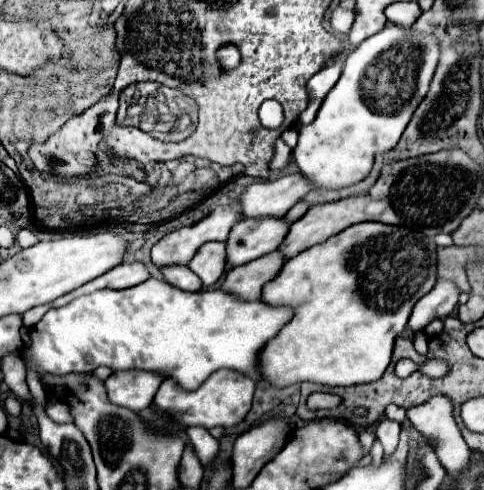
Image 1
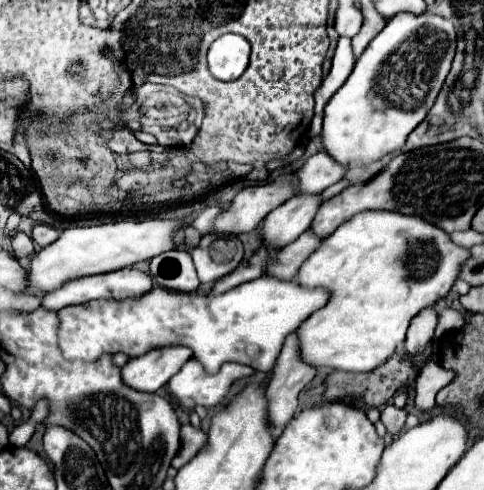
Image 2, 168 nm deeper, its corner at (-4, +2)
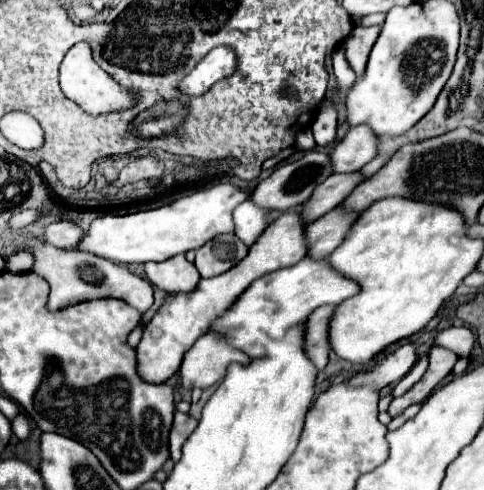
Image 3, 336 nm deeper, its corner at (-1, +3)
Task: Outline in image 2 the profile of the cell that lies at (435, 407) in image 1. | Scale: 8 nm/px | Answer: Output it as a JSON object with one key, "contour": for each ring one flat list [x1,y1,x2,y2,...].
{"contour":[[428,359,426,365,422,367,420,375,416,377,416,383,414,383,414,393,416,393,416,399,414,399,414,405,416,409,420,411,430,411,436,403,434,403,434,397,436,393,448,385,452,381,454,373,452,371,446,371,442,369,436,361]]}

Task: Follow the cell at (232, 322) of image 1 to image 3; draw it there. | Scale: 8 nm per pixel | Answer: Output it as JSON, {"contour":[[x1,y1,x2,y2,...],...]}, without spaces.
{"contour":[[307,256,295,266,281,268,253,282,249,286,249,292,243,292,229,308,229,312,211,326,211,330,223,334,235,348,241,348,251,358,261,358,267,354,269,338,275,340,291,326,303,322,317,306,341,304,359,290,361,286,355,280,339,274,327,258,315,260]]}

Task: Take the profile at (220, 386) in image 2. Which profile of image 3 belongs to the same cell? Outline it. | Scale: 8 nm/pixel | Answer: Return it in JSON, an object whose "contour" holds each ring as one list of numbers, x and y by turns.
{"contour":[[203,334,191,350,185,354,181,364,181,384,187,390,209,388,219,382,231,362,249,364,249,356,239,348,233,348,221,334]]}

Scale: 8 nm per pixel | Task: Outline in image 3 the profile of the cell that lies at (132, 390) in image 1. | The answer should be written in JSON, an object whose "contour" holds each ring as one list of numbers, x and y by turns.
{"contour":[[283,212,249,248,247,258,233,266,233,270,201,280,189,294,169,294,159,312,145,326,143,338,137,346,137,368,141,372,141,378,147,378,149,382,165,382,167,378,171,378,179,370,181,360,193,346,193,342,201,334,209,332,211,324,221,318,221,314,225,314,229,306,235,304,235,300,251,286,251,282,303,260,307,254,307,242,305,224,301,222,301,218,301,212]]}

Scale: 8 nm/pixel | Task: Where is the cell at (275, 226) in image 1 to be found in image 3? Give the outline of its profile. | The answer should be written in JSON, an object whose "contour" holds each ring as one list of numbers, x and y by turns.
{"contour":[[361,172,329,176,321,186,317,186,309,202,303,204,301,212,305,222,315,222,317,218,321,218,321,214,343,204,347,196,355,190,355,186,359,186,361,182,365,182,365,176]]}

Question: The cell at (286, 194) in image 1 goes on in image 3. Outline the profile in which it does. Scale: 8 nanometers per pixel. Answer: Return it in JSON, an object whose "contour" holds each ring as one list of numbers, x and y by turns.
{"contour":[[353,126,341,142,335,144,331,156,333,172,357,172,377,156,377,136,369,126]]}

